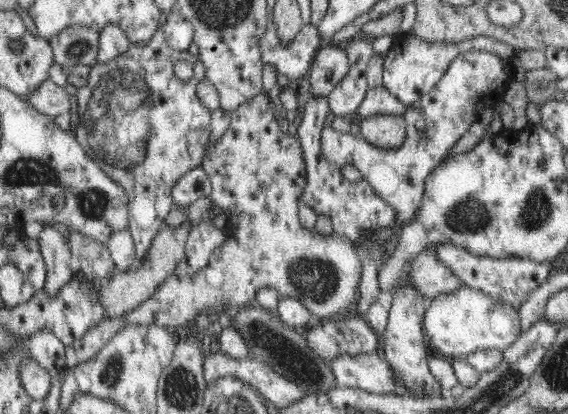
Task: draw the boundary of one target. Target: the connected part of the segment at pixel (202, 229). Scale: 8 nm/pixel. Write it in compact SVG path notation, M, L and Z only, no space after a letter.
M207 221L196 224L188 234L185 247L185 258L188 262L188 273L196 274L206 268L209 263L209 255L220 245L224 244L226 236L222 228L214 230Z

